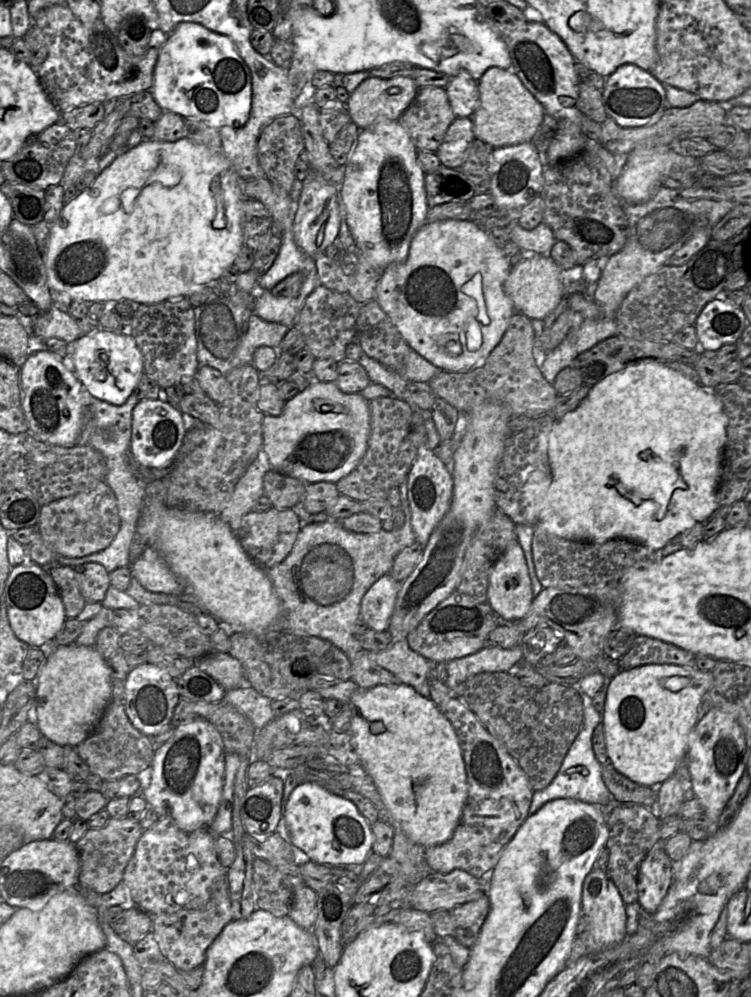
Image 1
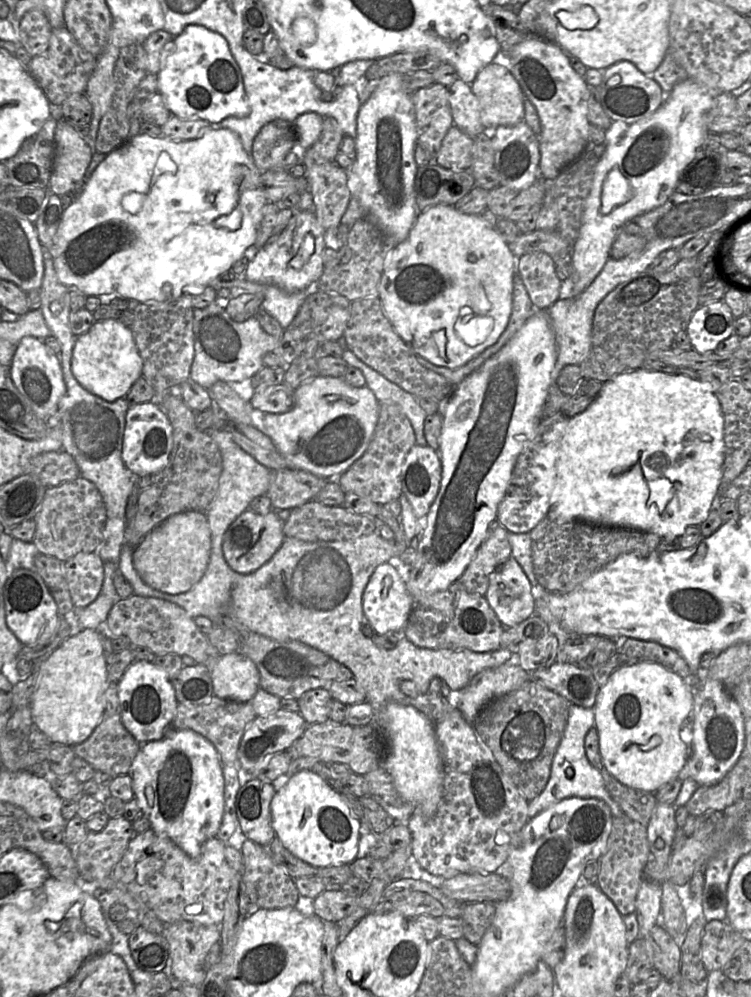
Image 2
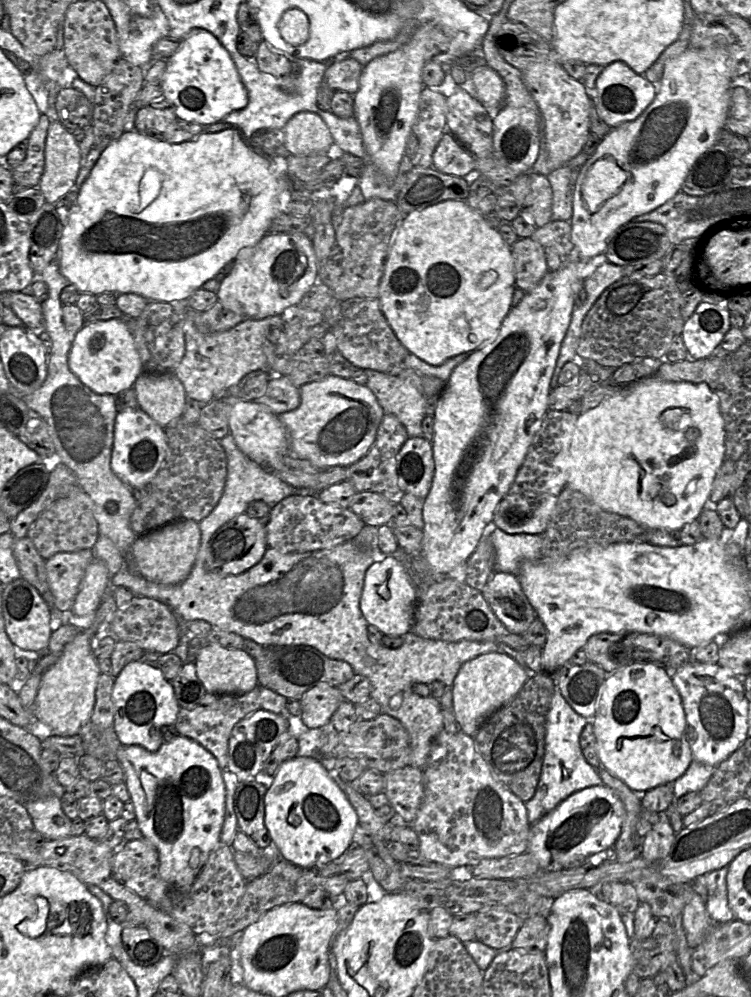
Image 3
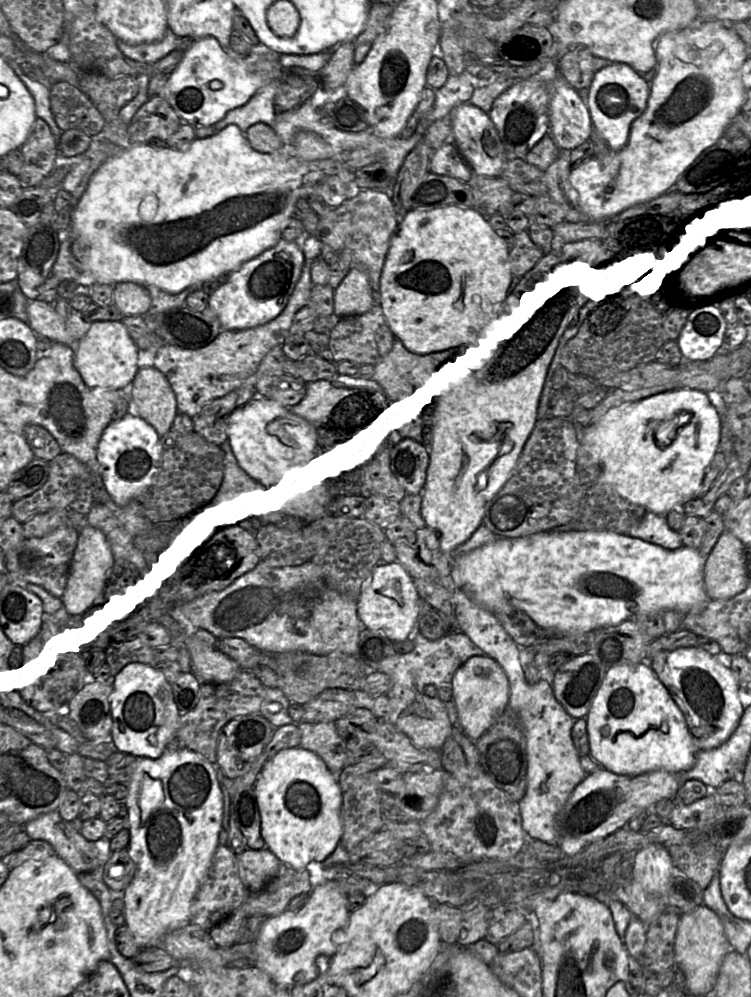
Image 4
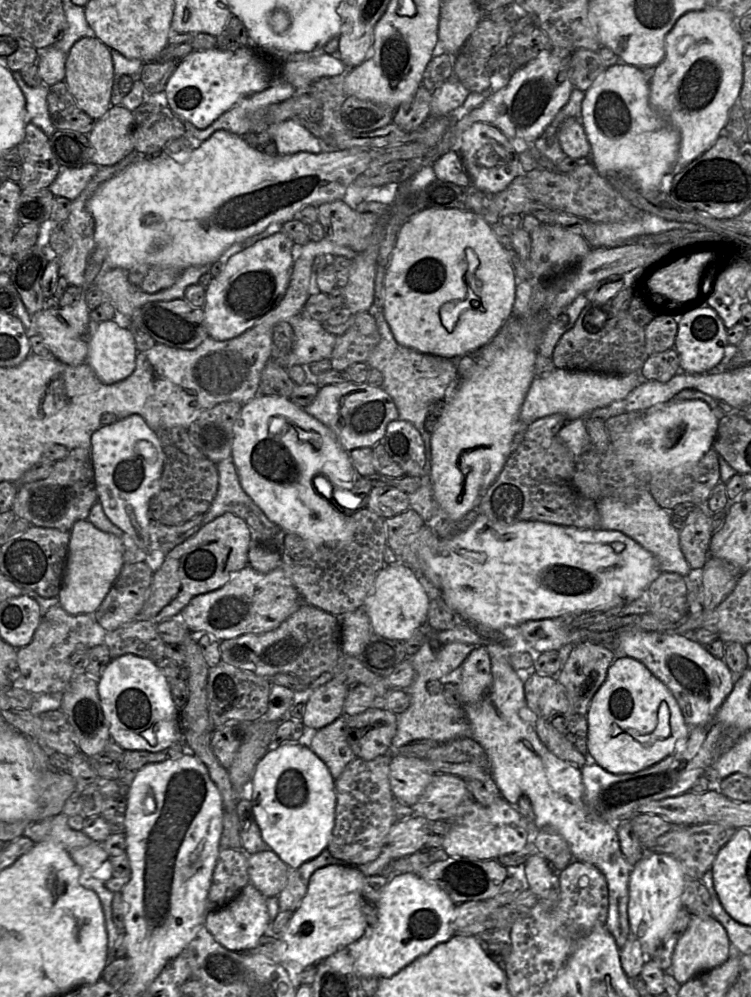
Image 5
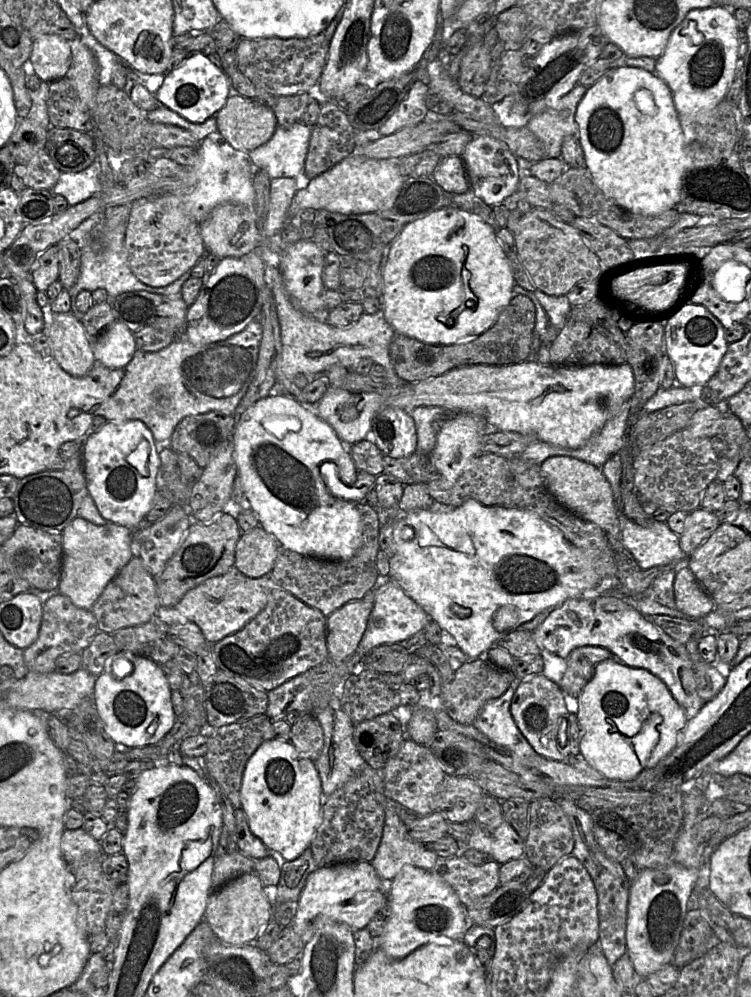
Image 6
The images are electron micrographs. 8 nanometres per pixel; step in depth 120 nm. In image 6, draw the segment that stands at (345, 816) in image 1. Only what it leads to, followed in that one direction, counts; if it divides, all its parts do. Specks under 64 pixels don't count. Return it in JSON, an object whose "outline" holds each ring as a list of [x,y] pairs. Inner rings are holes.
{"outline":[[[271,739],[264,742],[251,756],[242,779],[242,808],[251,832],[269,849],[280,853],[286,861],[298,858],[307,848],[322,822],[324,796],[317,767],[302,756],[289,740]]]}

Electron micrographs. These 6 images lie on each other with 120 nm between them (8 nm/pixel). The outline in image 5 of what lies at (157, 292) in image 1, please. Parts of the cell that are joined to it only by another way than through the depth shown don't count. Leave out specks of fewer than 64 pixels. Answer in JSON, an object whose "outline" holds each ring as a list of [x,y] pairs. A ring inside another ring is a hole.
{"outline":[[[225,130],[216,131],[202,141],[199,148],[193,149],[189,160],[178,163],[165,152],[144,157],[127,166],[123,171],[103,183],[87,203],[87,209],[95,222],[94,241],[96,246],[105,251],[105,259],[115,267],[129,271],[136,266],[149,265],[159,268],[170,268],[183,271],[191,266],[211,265],[232,245],[242,244],[248,248],[257,241],[282,231],[282,226],[295,219],[296,213],[304,206],[319,206],[325,203],[342,200],[347,188],[356,178],[366,171],[371,162],[371,149],[352,148],[334,152],[298,152],[290,155],[270,156],[255,147],[251,147],[243,137]]]}

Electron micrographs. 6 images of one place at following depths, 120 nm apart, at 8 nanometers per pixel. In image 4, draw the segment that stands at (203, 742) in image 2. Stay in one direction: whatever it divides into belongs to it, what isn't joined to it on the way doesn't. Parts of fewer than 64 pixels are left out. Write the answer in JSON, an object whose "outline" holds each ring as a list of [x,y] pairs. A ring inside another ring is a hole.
{"outline":[[[186,747],[178,751],[165,750],[157,759],[137,757],[129,779],[126,804],[126,827],[130,833],[127,851],[136,865],[136,872],[122,893],[125,925],[140,947],[157,947],[167,933],[190,924],[194,898],[219,845],[224,798],[216,763],[211,764]]]}

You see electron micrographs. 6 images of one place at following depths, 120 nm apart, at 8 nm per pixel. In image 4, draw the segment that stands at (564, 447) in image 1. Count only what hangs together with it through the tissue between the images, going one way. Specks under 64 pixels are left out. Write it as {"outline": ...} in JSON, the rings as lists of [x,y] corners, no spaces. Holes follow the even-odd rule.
{"outline":[[[674,389],[611,408],[595,423],[579,427],[577,465],[598,467],[598,483],[609,485],[622,498],[645,507],[647,511],[666,516],[672,509],[682,506],[698,495],[705,471],[719,450],[720,438],[721,419],[707,392]],[[681,412],[691,414],[691,420],[685,427],[673,422],[674,417]]]}

